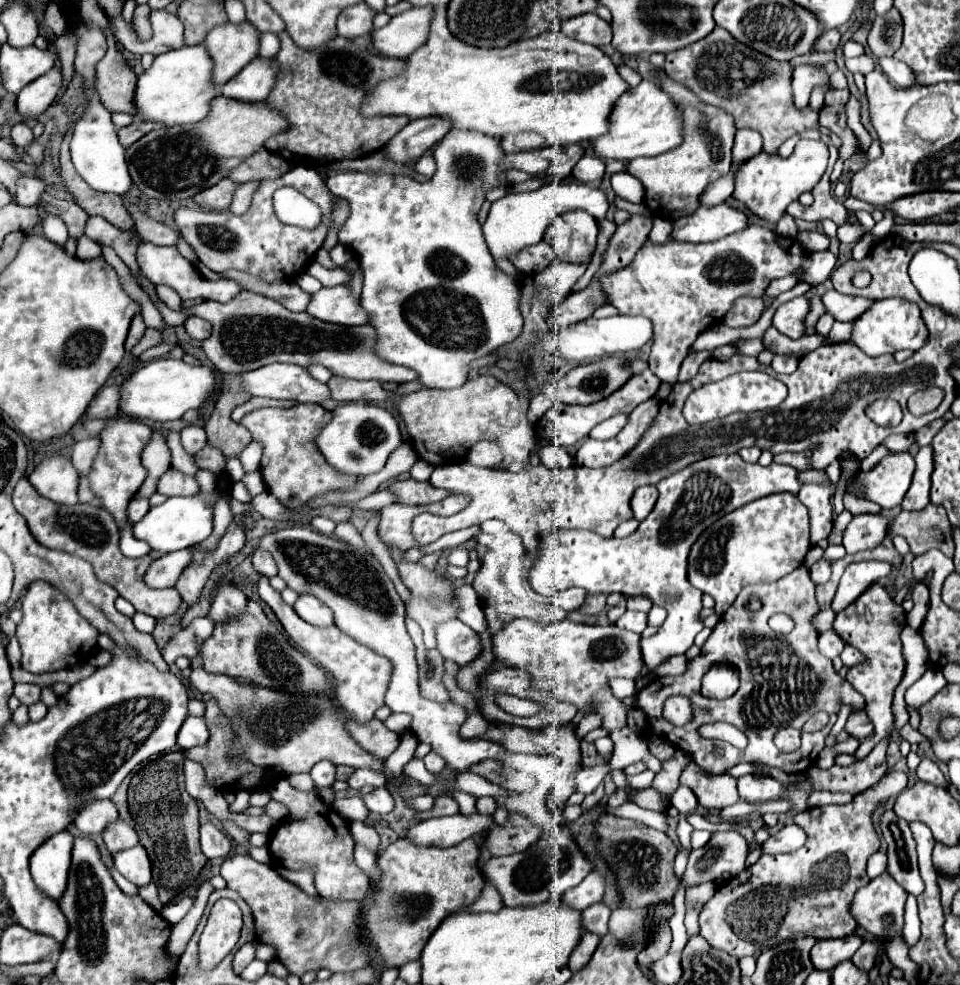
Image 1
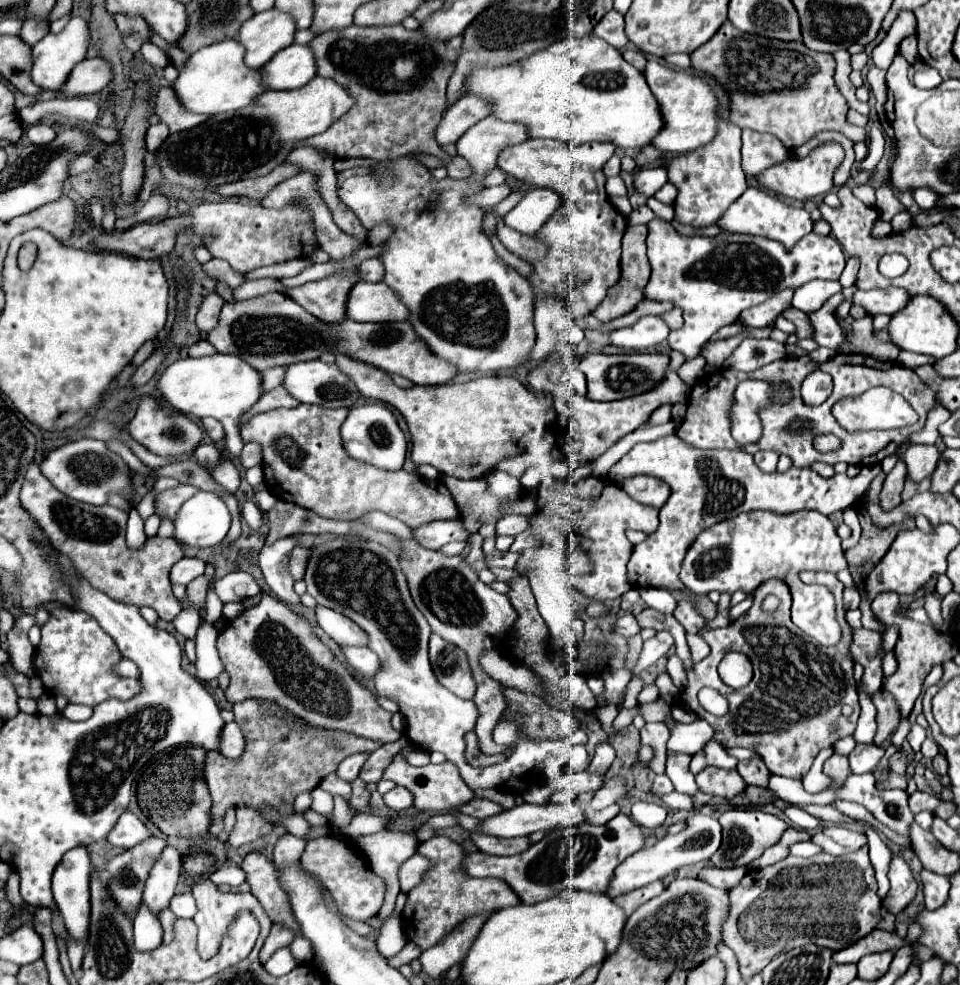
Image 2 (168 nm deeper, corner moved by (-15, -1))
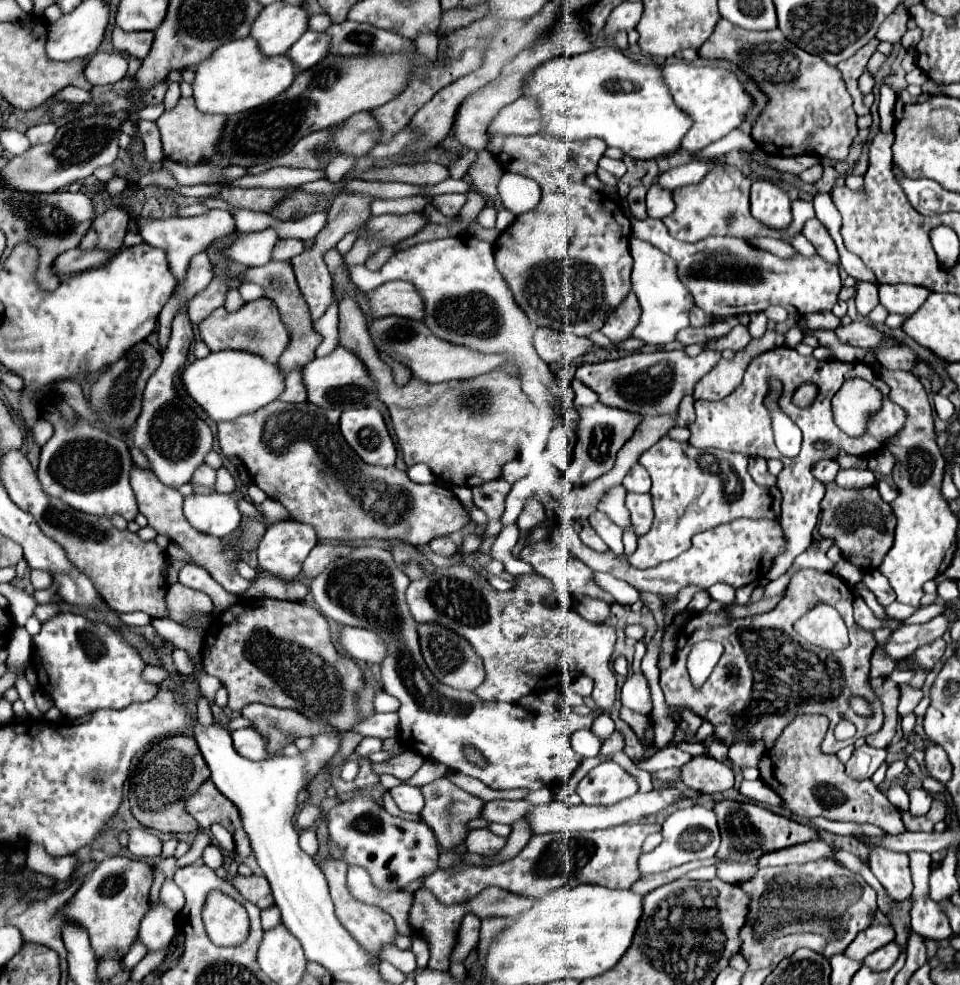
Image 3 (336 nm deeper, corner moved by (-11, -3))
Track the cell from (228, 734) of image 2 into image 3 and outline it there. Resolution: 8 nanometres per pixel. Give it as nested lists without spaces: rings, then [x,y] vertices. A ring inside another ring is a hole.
[[[238,729],[232,733],[236,751],[252,761],[268,759],[268,739],[260,735],[256,729]]]

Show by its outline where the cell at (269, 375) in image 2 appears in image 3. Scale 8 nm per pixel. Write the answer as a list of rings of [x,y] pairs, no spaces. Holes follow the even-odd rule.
[[[272,261],[264,267],[252,267],[250,271],[246,269],[240,277],[242,277],[242,281],[252,281],[252,283],[258,283],[260,287],[264,287],[266,297],[272,299],[280,309],[282,323],[286,325],[286,329],[290,333],[290,343],[288,343],[286,351],[282,353],[282,357],[278,359],[280,367],[284,367],[284,373],[292,371],[292,367],[302,367],[302,365],[310,363],[314,359],[314,349],[320,345],[322,337],[312,327],[310,311],[308,311],[308,305],[306,305],[300,289],[298,289],[298,283],[296,283],[296,277],[292,271],[292,263],[290,261],[282,261],[282,263]]]

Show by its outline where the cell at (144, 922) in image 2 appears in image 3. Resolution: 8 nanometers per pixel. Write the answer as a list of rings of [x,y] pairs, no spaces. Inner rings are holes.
[[[136,941],[136,943],[132,945],[132,951],[130,951],[130,953],[124,957],[124,965],[126,965],[128,969],[132,969],[132,967],[134,967],[134,965],[136,965],[136,963],[138,963],[138,961],[144,957],[144,955],[146,955],[144,947],[140,947],[140,943]]]

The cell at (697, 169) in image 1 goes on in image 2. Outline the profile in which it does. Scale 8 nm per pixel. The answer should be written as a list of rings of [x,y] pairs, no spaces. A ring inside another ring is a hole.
[[[720,117],[718,133],[708,145],[678,157],[670,157],[662,163],[668,169],[668,181],[678,189],[678,197],[674,201],[676,221],[696,227],[712,225],[716,223],[716,217],[720,217],[720,213],[724,213],[724,209],[728,209],[728,205],[732,205],[732,201],[736,201],[736,197],[748,189],[744,171],[740,167],[740,137],[742,129]]]

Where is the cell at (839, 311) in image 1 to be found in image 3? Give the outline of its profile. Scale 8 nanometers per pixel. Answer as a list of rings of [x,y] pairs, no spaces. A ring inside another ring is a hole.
[[[880,285],[880,303],[888,309],[888,313],[912,315],[920,309],[920,305],[932,293],[928,287],[920,285]]]

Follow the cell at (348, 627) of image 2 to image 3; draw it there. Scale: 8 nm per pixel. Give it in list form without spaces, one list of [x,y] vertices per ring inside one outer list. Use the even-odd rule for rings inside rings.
[[[340,627],[340,643],[356,661],[382,663],[386,657],[384,639],[368,629]]]

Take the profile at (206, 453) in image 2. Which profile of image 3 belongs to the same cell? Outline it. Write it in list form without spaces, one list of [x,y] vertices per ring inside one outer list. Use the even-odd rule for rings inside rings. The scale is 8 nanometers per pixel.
[[[208,465],[198,467],[194,477],[192,477],[194,485],[202,485],[202,487],[208,487],[208,489],[214,489],[214,481],[216,481],[216,471],[210,469]]]

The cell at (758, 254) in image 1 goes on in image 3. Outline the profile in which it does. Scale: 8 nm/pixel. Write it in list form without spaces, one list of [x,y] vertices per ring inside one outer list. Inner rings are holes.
[[[650,217],[644,221],[632,219],[632,235],[650,241],[654,247],[676,259],[680,277],[684,279],[684,283],[688,283],[696,305],[708,313],[710,323],[732,315],[750,315],[756,311],[764,311],[768,305],[782,305],[788,313],[798,311],[798,315],[830,311],[838,301],[838,293],[842,289],[838,267],[824,261],[820,255],[796,255],[792,259],[780,259],[740,239],[726,237],[712,237],[688,245],[672,239],[664,223]]]

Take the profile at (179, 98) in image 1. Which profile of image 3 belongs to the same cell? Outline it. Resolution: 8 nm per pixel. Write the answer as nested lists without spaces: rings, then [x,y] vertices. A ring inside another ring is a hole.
[[[252,37],[234,39],[218,47],[210,59],[196,65],[194,79],[194,99],[196,107],[204,113],[222,113],[234,115],[240,111],[254,109],[268,103],[270,99],[284,93],[298,75],[298,67],[288,59],[288,55],[268,57],[260,51],[258,43]]]

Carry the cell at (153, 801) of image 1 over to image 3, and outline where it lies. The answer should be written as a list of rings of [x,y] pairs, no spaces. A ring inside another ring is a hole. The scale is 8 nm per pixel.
[[[190,735],[164,737],[140,757],[130,775],[128,789],[130,811],[142,827],[156,829],[160,833],[198,831],[198,823],[184,811],[184,799],[192,791],[196,791],[196,787],[200,787],[200,783],[204,783],[208,777],[210,777],[208,765],[200,755],[194,737]]]

